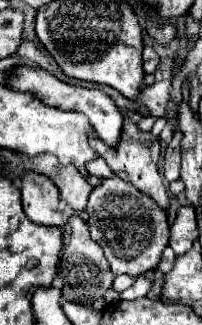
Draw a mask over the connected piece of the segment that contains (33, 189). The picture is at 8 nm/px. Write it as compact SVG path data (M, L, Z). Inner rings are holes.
M25 172L25 176L21 178L21 196L23 210L29 220L63 228L65 220L59 212L59 190L55 188L55 184L51 184L51 180L35 172Z

